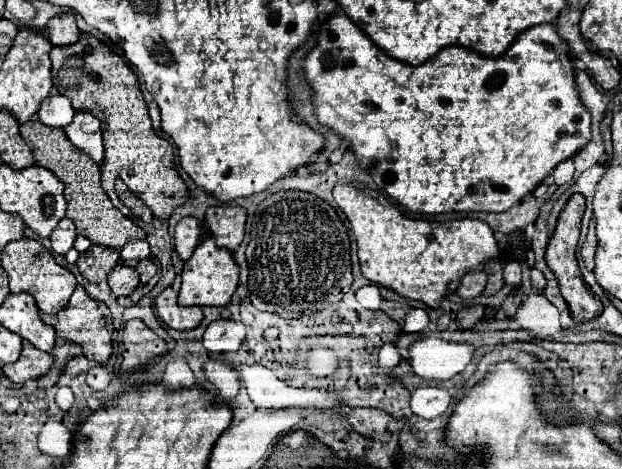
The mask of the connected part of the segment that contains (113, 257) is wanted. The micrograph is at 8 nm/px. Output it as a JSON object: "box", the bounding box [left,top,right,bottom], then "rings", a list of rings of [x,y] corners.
{"box":[76,246,120,284],"rings":[[[90,246],[86,252],[80,252],[80,258],[76,262],[80,274],[94,284],[100,284],[106,280],[108,272],[112,272],[120,262],[120,252],[106,246]]]}

